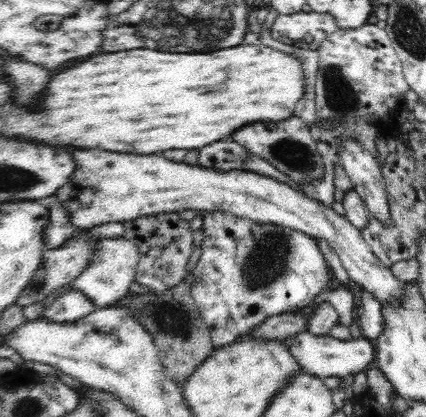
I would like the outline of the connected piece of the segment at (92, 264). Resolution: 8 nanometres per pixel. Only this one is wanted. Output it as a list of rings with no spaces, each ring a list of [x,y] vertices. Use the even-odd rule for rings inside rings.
[[[123,235],[119,237],[103,237],[92,244],[91,256],[87,266],[71,282],[71,286],[79,289],[88,299],[95,303],[96,308],[107,307],[129,291],[129,285],[136,275],[140,259],[139,249],[131,239]]]

